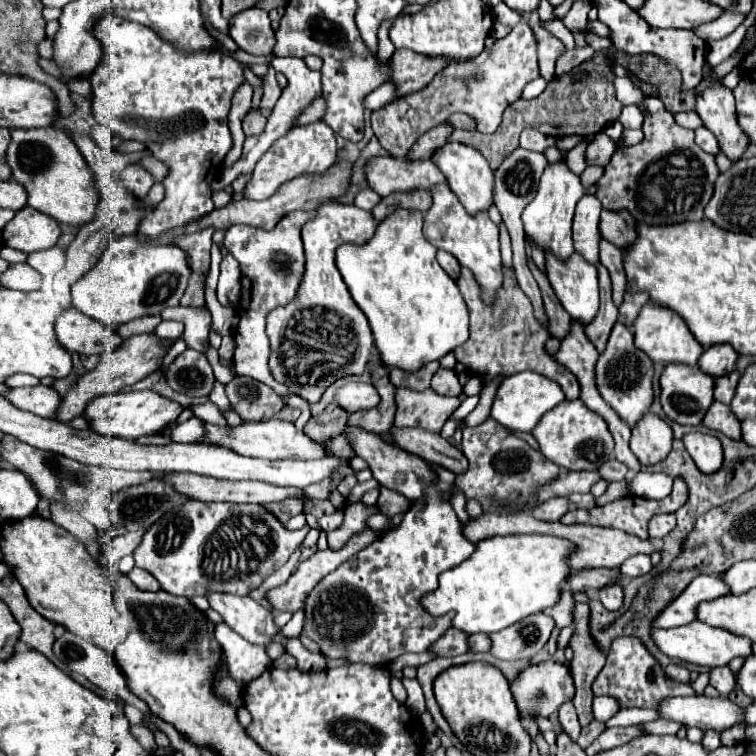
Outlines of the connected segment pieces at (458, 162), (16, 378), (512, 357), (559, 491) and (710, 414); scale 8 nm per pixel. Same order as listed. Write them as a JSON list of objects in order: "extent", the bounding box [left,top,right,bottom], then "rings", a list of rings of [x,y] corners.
[{"extent":[432,142,494,214],"rings":[[[446,142],[444,146],[434,150],[432,160],[440,168],[440,172],[446,176],[446,184],[450,186],[450,190],[458,196],[458,200],[462,202],[462,206],[470,214],[476,214],[480,210],[488,210],[488,206],[492,204],[494,174],[490,170],[486,158],[476,148],[460,144],[460,142]]]},{"extent":[6,374,40,388],"rings":[[[14,374],[14,376],[10,376],[10,378],[6,380],[6,384],[8,384],[10,388],[18,388],[18,386],[36,386],[36,384],[40,384],[40,380],[34,378],[34,376],[30,376],[30,374]]]},{"extent":[454,266,580,400],"rings":[[[502,266],[502,274],[504,274],[504,284],[500,286],[500,290],[496,290],[494,304],[486,304],[480,298],[480,284],[474,280],[472,272],[468,268],[460,270],[456,284],[470,312],[470,338],[454,350],[456,360],[466,366],[466,372],[470,372],[470,376],[480,378],[484,384],[492,382],[498,376],[508,378],[520,370],[532,370],[546,378],[556,380],[562,386],[566,400],[580,398],[580,384],[576,376],[566,366],[556,362],[552,354],[548,354],[546,340],[550,338],[550,334],[534,318],[532,304],[526,298],[526,294],[522,294],[516,282],[514,268]]]},{"extent":[538,472,600,502],"rings":[[[562,472],[562,478],[554,480],[542,494],[538,494],[538,502],[552,496],[570,496],[574,492],[590,492],[590,486],[600,480],[598,472]]]},{"extent":[702,402,742,440],"rings":[[[714,402],[710,406],[710,410],[706,412],[706,418],[704,418],[702,424],[706,428],[710,428],[710,430],[718,430],[718,432],[726,434],[732,440],[742,440],[738,418],[734,416],[732,408],[726,406],[726,404],[722,404],[722,402]]]}]

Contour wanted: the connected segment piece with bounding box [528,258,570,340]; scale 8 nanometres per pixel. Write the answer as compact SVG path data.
M528 258L528 268L532 272L532 276L536 278L540 290L542 290L542 300L544 300L544 308L546 308L546 314L550 318L550 326L548 326L548 332L552 336L556 336L558 340L562 340L566 334L568 334L568 328L570 328L570 316L566 314L566 310L562 308L562 304L558 302L546 274L534 264L532 258Z

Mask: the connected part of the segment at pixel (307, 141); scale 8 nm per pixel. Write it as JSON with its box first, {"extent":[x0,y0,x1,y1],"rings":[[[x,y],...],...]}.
{"extent":[244,120,336,200],"rings":[[[318,120],[308,126],[296,126],[286,136],[278,138],[268,148],[268,152],[260,158],[260,162],[256,164],[256,168],[252,172],[252,180],[244,190],[244,196],[254,198],[254,200],[268,198],[270,194],[274,194],[274,190],[278,190],[280,184],[292,180],[292,178],[298,178],[300,174],[326,172],[334,162],[336,162],[336,134],[334,134],[334,130],[330,130],[330,126],[326,122]]]}

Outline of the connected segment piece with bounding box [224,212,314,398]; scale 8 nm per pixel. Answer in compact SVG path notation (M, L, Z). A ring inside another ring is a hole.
M290 212L276 224L274 230L266 232L266 230L254 230L252 226L232 226L232 228L228 228L228 232L224 236L224 248L228 254L232 254L240 262L240 272L242 272L242 278L240 278L242 292L240 292L240 302L236 306L238 326L234 328L236 374L250 376L258 382L268 384L282 398L288 394L288 390L284 384L274 380L274 376L268 368L270 340L264 332L264 320L272 308L286 306L298 294L298 288L304 278L304 270L306 270L300 228L312 216L314 216L314 212Z

